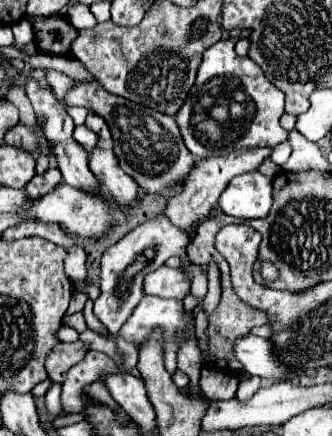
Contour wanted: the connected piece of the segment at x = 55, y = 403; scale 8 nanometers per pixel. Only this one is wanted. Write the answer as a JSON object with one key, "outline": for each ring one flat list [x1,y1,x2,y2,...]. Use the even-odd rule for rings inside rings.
{"outline":[[53,383,45,395,45,407,47,407,47,413,51,417,63,417,65,415,65,409,61,405,61,386]]}

